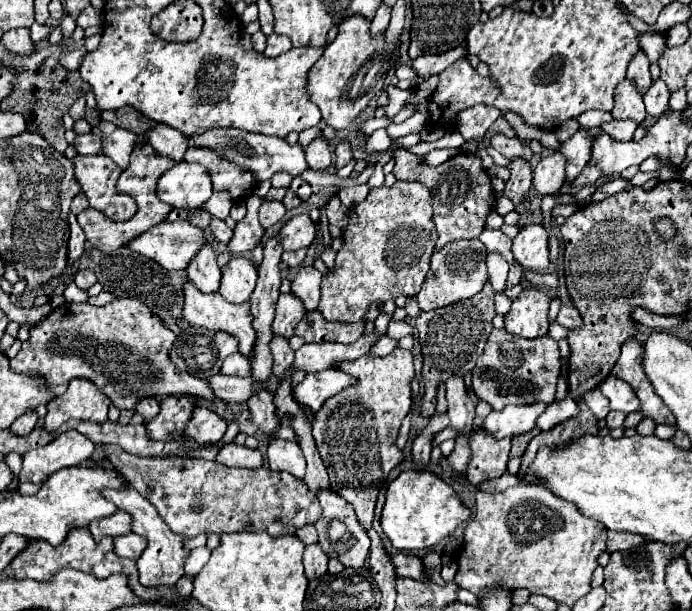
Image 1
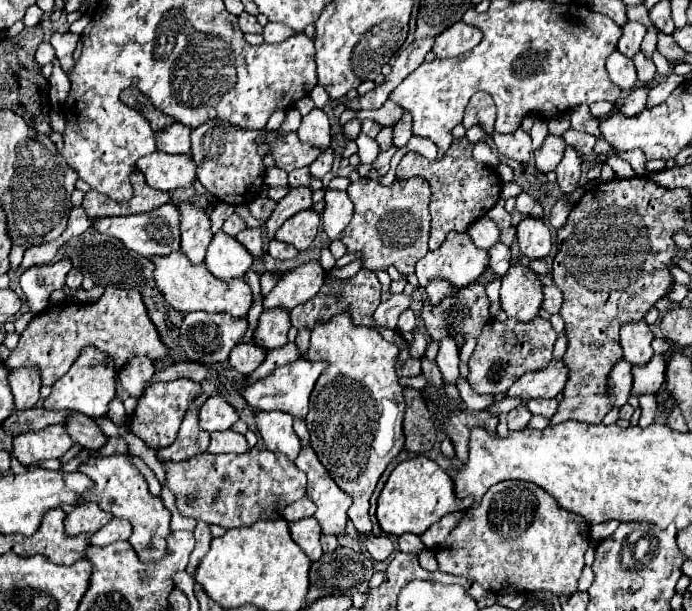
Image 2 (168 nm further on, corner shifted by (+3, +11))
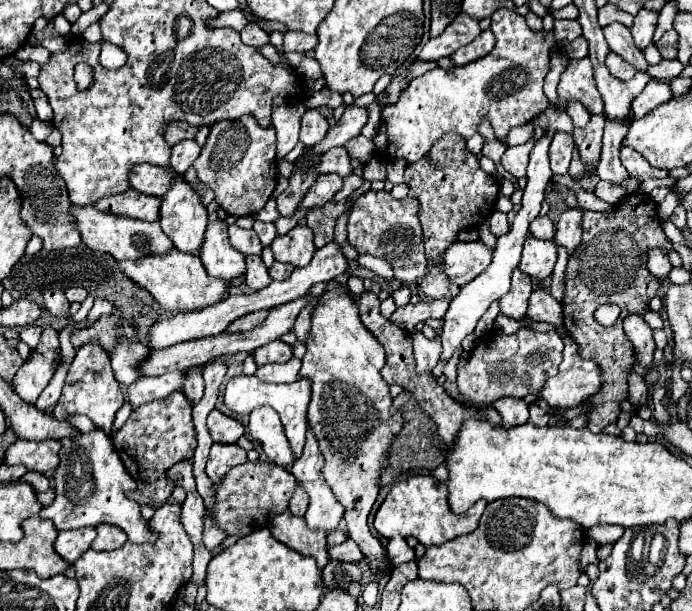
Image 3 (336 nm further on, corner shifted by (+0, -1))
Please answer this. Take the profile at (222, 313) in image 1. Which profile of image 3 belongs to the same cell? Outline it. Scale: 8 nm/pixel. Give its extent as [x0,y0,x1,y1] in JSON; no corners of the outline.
[120,250,230,312]

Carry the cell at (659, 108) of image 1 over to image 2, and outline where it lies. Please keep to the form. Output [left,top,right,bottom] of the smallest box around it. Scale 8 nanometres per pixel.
[633,52,657,84]

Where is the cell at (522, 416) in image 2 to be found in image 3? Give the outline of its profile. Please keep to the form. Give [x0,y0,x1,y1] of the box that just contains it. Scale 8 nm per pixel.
[494,398,528,426]

